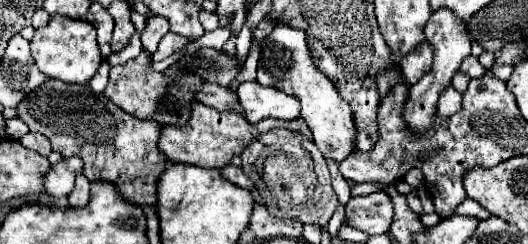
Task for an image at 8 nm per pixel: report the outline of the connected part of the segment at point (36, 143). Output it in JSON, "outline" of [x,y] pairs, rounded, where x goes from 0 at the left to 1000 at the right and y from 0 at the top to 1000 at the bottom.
{"outline":[[[53,541],[45,566],[38,566],[38,582],[42,582],[49,607],[68,615],[68,623],[76,623],[76,631],[83,631],[83,639],[91,639],[91,631],[98,623],[95,574],[91,574],[87,557],[80,557],[80,549],[68,549],[68,541]]]}

